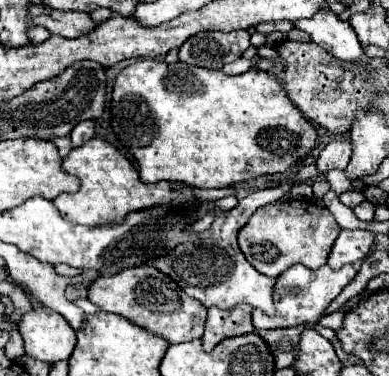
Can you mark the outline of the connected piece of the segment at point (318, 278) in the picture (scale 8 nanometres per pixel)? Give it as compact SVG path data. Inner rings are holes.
M327 264L321 266L319 270L311 270L305 266L291 266L291 270L285 270L277 278L277 288L273 294L275 300L275 314L267 316L261 314L259 310L253 312L253 326L257 330L261 328L291 328L299 324L317 324L327 306L341 294L341 290L355 278L355 268L351 264L343 266L341 270L331 270Z

